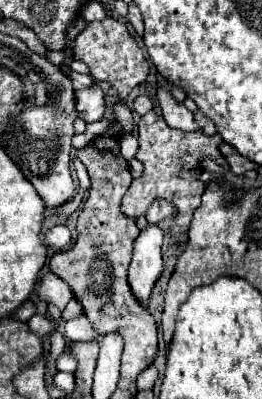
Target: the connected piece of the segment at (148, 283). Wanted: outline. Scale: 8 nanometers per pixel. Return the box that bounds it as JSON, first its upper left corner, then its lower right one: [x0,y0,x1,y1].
[127,224,163,306]

